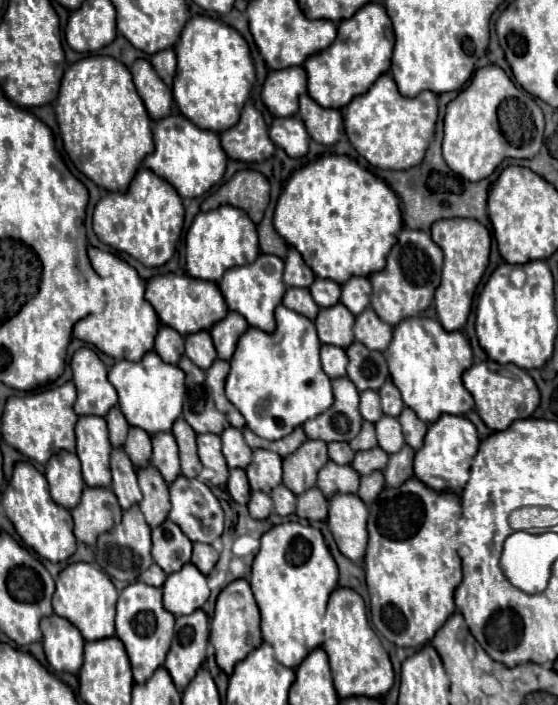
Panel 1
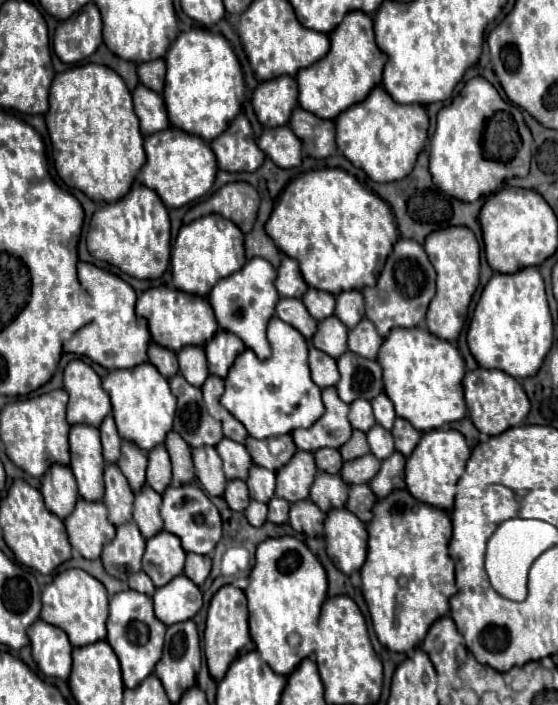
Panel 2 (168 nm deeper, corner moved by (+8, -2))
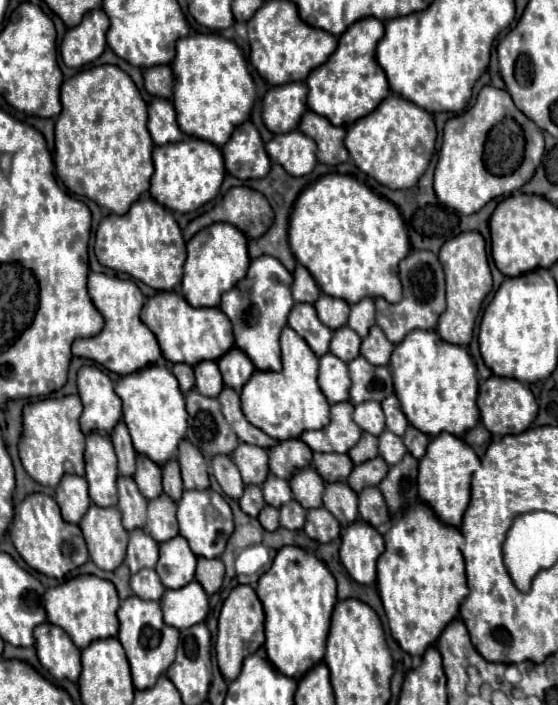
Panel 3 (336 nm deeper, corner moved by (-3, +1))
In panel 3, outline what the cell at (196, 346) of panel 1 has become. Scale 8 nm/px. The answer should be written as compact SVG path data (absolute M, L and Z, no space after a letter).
M214 361L198 363L194 367L194 373L196 373L196 389L202 395L208 395L208 397L220 395L220 387L224 387L224 383L222 383L222 375Z

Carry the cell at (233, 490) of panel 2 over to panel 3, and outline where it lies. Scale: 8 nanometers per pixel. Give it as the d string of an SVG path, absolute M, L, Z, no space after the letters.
M248 485L248 487L244 489L242 499L240 499L238 503L240 503L242 511L244 511L246 515L252 515L252 517L258 517L260 509L266 505L266 503L264 503L264 497L262 497L262 489L256 487L256 485Z

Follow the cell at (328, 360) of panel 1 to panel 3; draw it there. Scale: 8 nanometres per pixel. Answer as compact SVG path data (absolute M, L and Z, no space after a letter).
M326 353L324 357L320 357L318 385L330 405L350 401L348 399L348 389L350 389L348 365L344 361L340 361L336 355Z

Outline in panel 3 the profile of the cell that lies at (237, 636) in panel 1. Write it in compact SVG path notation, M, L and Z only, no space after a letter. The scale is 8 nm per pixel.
M238 585L230 591L228 599L222 605L218 617L218 637L216 637L216 657L222 675L232 681L240 673L242 661L258 651L264 645L264 611L262 603L256 597L256 591L250 585Z

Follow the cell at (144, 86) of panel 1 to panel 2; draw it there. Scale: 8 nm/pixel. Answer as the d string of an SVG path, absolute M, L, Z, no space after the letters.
M137 84L137 88L131 92L133 94L133 106L135 114L141 122L141 132L153 134L157 130L165 130L169 126L167 114L165 114L165 102L163 96L157 94L155 90L149 90L147 86Z

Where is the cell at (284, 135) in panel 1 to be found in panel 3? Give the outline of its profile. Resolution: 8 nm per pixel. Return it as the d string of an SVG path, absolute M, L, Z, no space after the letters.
M298 129L274 135L274 139L266 145L266 151L270 159L280 163L292 177L304 177L316 167L316 143L312 143L312 139Z

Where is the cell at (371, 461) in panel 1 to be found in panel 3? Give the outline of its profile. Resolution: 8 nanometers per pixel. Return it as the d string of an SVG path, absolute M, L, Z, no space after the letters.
M376 457L376 459L370 459L366 463L356 465L346 483L356 493L360 493L364 487L376 487L384 479L386 473L388 473L388 463L382 457Z

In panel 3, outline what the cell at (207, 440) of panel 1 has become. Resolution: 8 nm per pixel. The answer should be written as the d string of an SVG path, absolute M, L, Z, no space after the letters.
M218 455L212 459L212 469L214 469L214 477L218 479L222 491L230 497L230 499L240 499L240 495L244 493L244 483L240 477L238 467L232 463L232 459L228 455Z

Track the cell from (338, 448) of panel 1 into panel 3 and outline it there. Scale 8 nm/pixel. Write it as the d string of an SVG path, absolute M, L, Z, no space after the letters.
M314 453L312 467L318 471L318 475L324 479L324 483L336 483L346 481L354 463L348 455L340 453Z

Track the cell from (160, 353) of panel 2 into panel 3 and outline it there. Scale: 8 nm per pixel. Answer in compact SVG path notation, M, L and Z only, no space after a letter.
M178 363L178 365L172 365L172 373L176 375L176 379L180 383L180 391L184 391L184 393L192 391L192 387L194 387L194 369L192 367Z

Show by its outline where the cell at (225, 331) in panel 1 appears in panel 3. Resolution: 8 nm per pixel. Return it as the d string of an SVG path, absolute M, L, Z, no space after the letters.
M236 347L218 359L218 367L222 373L224 385L232 387L238 393L242 391L244 383L248 383L248 379L254 373L254 363Z

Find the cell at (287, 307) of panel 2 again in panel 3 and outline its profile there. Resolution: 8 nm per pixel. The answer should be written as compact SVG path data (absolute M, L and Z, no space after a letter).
M296 303L288 317L288 325L310 345L310 349L318 357L328 353L332 331L328 327L324 327L324 323L320 323L316 309L312 305Z

